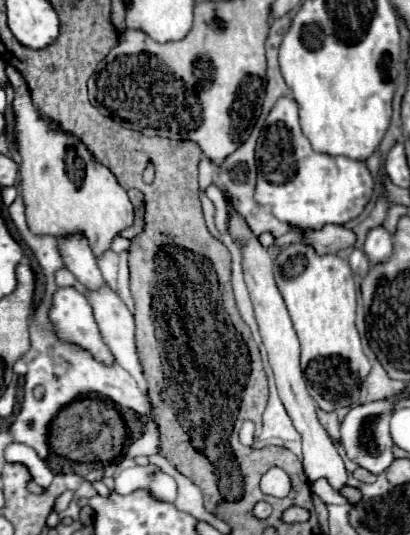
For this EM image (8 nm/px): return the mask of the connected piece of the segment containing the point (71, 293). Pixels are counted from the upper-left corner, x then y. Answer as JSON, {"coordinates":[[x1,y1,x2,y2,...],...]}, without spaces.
{"coordinates":[[70,286,58,288,52,294,52,306,48,310,48,318,50,318,52,328,54,328,54,332,56,332,56,336,58,336,60,342,74,344,78,348,88,350,98,362,104,362,104,364,112,364,114,362,114,354,106,346,106,342,102,340,98,324,96,324,94,314,92,314,92,306,90,306,88,298,82,292,78,292,76,288,70,288]]}

